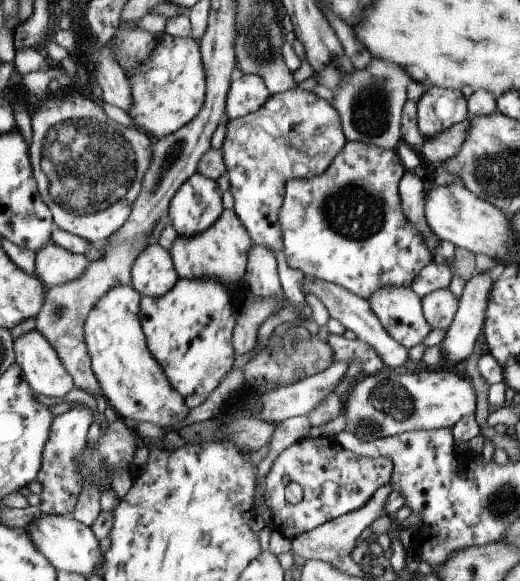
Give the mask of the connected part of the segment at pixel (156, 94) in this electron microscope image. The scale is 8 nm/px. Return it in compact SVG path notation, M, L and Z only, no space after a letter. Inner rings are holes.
M168 32L156 35L158 42L148 63L145 61L134 74L126 75L132 90L132 108L126 112L136 128L141 128L150 138L162 138L186 126L202 110L206 94L206 73L202 64L199 41L195 38L170 36Z

